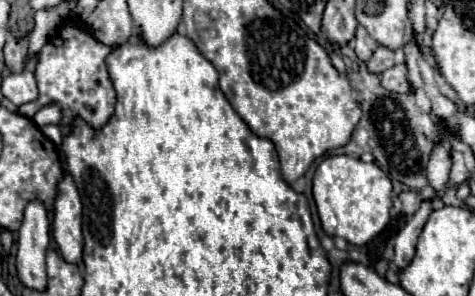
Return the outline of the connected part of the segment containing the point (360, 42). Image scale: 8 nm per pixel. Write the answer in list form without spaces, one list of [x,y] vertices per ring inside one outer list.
[[[358,26],[356,30],[356,38],[354,38],[354,50],[356,50],[356,56],[362,60],[362,62],[368,62],[374,54],[374,50],[378,48],[378,42],[370,38],[370,34],[366,32],[364,26]]]

